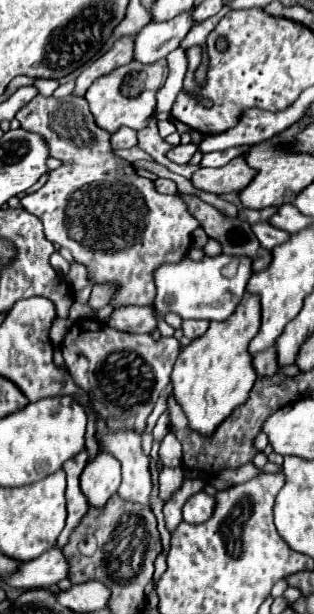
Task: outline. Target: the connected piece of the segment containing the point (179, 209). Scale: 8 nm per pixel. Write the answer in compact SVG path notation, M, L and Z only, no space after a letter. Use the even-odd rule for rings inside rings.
M36 95L16 113L16 119L24 129L44 135L52 149L50 155L64 161L64 167L52 171L42 189L22 197L22 207L44 223L44 233L52 243L70 249L72 257L90 269L92 283L114 281L120 285L114 299L110 301L112 307L152 305L154 269L164 263L178 263L188 255L188 249L192 245L192 231L200 227L198 219L188 213L182 199L174 199L178 195L158 193L150 179L136 175L134 167L128 161L114 155L110 147L110 133L94 125L86 97L68 95L68 99L54 99Z

